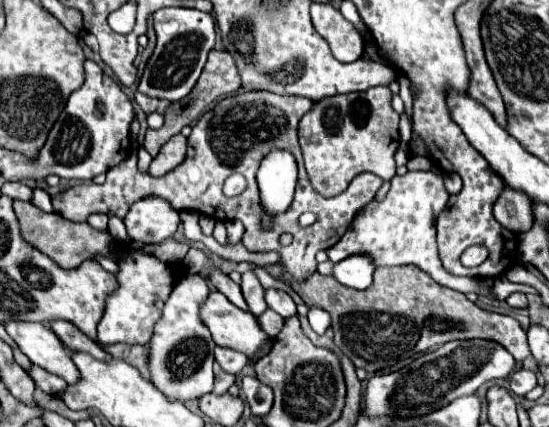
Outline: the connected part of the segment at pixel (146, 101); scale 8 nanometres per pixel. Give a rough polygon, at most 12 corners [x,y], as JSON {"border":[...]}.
{"border":[[141,92],[135,100],[147,114],[163,114],[169,106],[167,100],[151,98]]}

